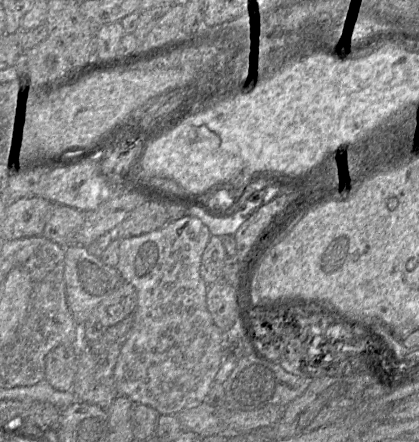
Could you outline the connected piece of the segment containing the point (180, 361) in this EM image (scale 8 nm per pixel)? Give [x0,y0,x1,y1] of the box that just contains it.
[114,215,229,415]

